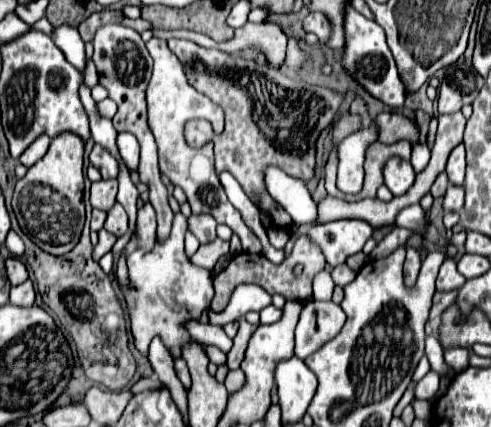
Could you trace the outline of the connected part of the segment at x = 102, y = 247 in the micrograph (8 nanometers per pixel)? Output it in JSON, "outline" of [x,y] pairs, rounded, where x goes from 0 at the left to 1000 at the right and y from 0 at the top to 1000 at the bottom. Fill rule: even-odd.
{"outline":[[[208,536],[208,541],[200,541],[200,569],[196,569],[196,578],[191,578],[191,607],[196,611],[204,611],[204,602],[212,602],[224,583],[228,583],[228,574],[236,569],[236,555],[232,550],[224,550],[216,536]]]}

